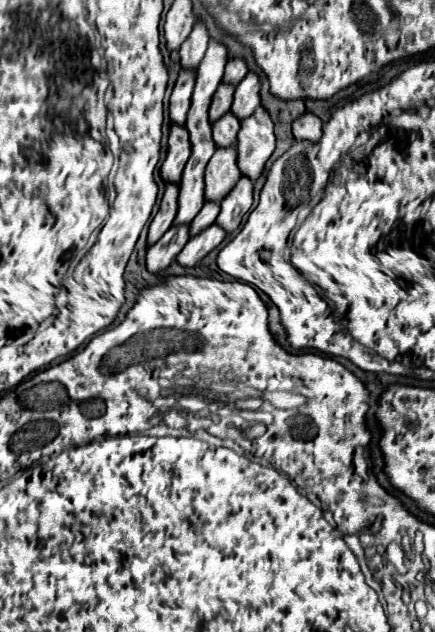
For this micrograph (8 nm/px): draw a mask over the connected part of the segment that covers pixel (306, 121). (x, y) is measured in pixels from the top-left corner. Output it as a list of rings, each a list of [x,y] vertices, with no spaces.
[[[306,112],[298,120],[294,120],[292,132],[294,132],[296,140],[308,140],[308,142],[316,144],[320,140],[320,136],[322,136],[322,120],[318,116]]]

